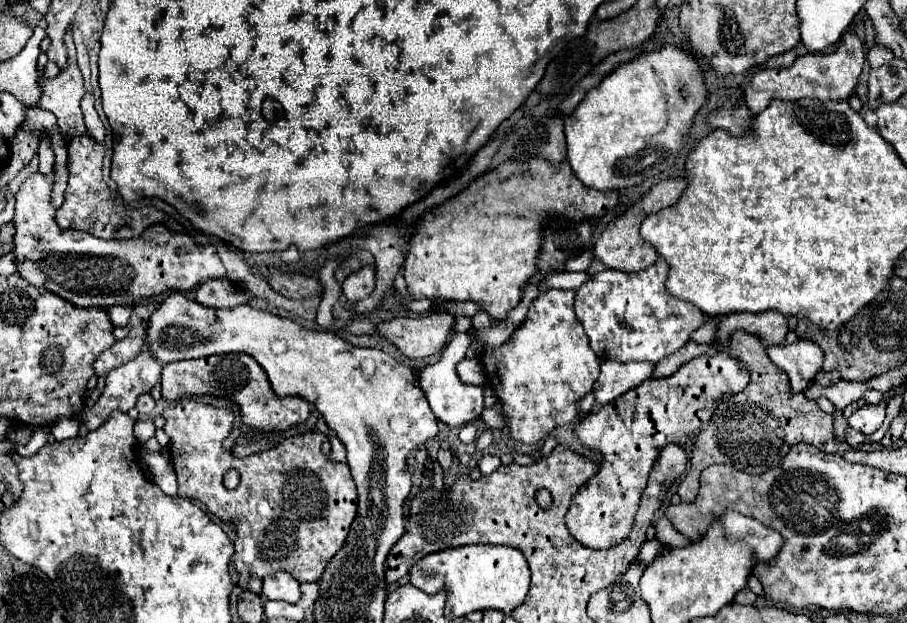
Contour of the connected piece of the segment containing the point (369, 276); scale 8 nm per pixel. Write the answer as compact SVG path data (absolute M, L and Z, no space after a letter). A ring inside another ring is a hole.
M362 267L358 273L352 273L342 283L342 293L350 303L366 299L374 291L374 267Z

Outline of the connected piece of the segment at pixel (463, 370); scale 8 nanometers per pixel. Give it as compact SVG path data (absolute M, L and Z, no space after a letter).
M464 357L456 367L458 377L470 385L486 385L486 373L482 367L482 359L468 359Z

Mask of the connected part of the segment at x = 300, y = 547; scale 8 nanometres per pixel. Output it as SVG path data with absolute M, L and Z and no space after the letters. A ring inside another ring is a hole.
M182 399L164 409L162 415L166 417L164 431L170 435L170 455L174 471L178 475L178 495L196 499L204 503L206 509L216 517L234 523L234 569L244 577L256 575L262 579L266 575L274 575L276 571L288 571L300 583L320 581L328 559L332 559L342 549L342 543L346 541L346 535L350 531L350 523L358 513L358 491L354 487L354 479L350 479L348 465L328 461L320 449L320 445L328 437L318 431L294 435L282 441L276 449L238 459L232 457L230 449L224 449L224 441L232 431L232 411L216 409L194 399ZM228 469L236 469L240 473L240 483L236 489L226 489L222 483Z

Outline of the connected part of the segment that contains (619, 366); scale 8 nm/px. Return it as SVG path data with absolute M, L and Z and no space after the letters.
M602 361L600 365L600 377L594 385L596 393L596 405L606 405L614 401L616 397L624 395L632 387L640 385L642 381L650 379L654 371L654 365L650 363L638 363L638 361Z

